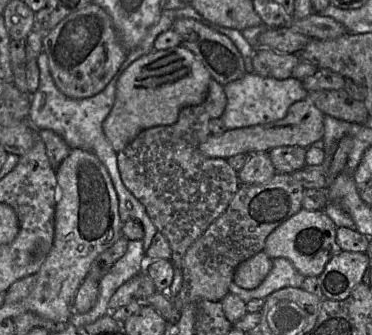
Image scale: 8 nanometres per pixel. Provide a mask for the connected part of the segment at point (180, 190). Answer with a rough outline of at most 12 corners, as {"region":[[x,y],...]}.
{"region":[[203,103],[141,131],[117,153],[124,185],[167,238],[188,248],[241,186],[199,145],[226,104]]}

